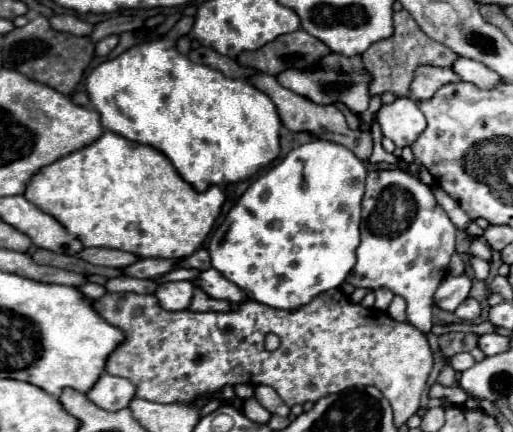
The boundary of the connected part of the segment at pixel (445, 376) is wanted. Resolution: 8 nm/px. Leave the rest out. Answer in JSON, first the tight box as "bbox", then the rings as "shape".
{"bbox":[437,364,457,386],"shape":[[[445,364],[443,370],[439,372],[439,380],[437,382],[443,384],[443,386],[457,386],[457,382],[455,382],[455,370],[449,364]]]}

